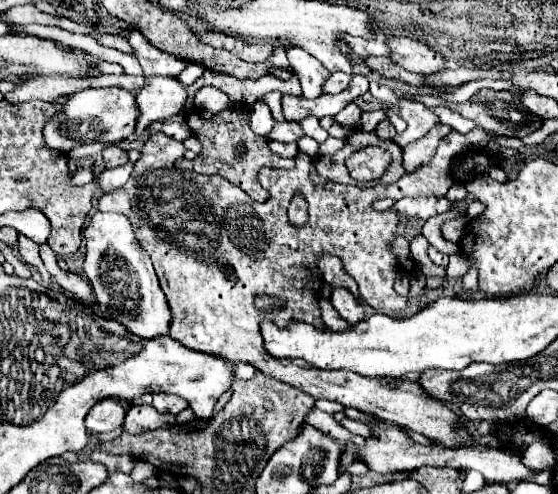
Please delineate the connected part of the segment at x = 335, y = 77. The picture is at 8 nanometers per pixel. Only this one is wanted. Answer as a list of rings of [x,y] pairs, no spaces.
[[[341,70],[331,72],[331,74],[329,74],[329,78],[327,78],[327,82],[323,84],[323,92],[329,92],[329,94],[341,92],[341,90],[345,90],[345,88],[347,88],[349,80],[351,80],[351,76],[349,76],[349,74],[345,74],[345,72],[341,72]]]

